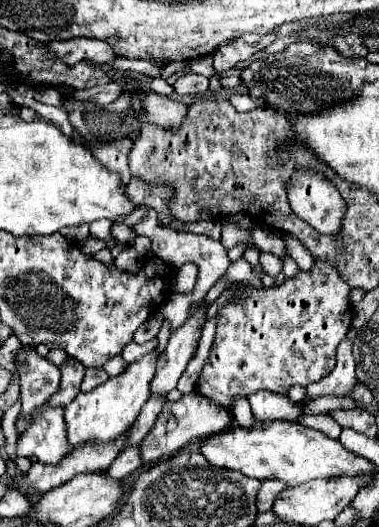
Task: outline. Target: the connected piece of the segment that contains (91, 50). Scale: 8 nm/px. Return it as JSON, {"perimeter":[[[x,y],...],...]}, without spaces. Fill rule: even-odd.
{"perimeter":[[[86,37],[68,39],[66,43],[62,43],[62,41],[46,43],[46,47],[54,55],[58,55],[58,59],[62,59],[66,65],[74,65],[78,61],[92,61],[92,63],[102,65],[116,57],[108,43],[96,41],[96,39],[86,39]]]}

